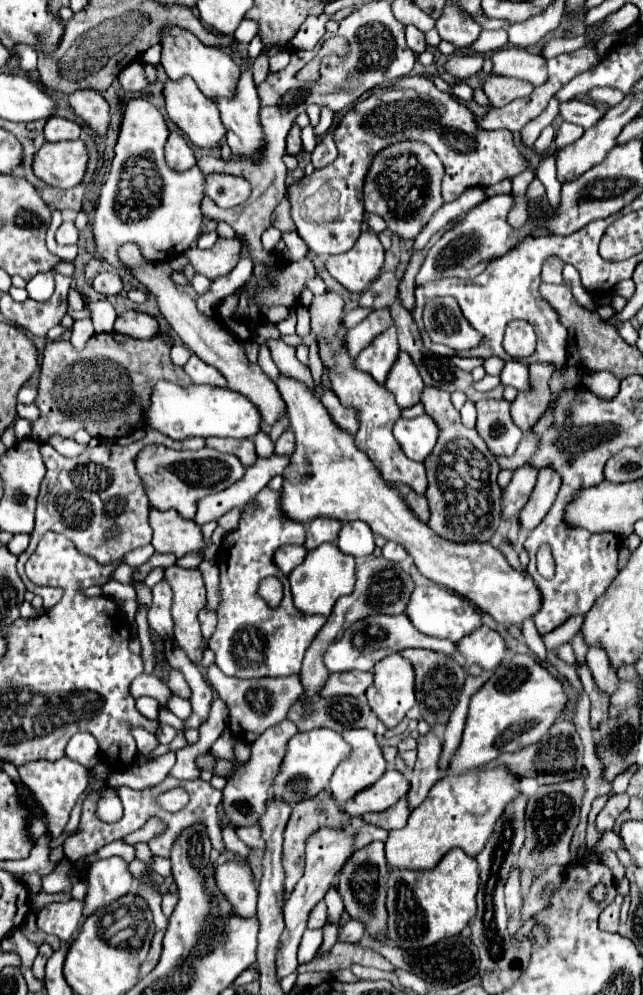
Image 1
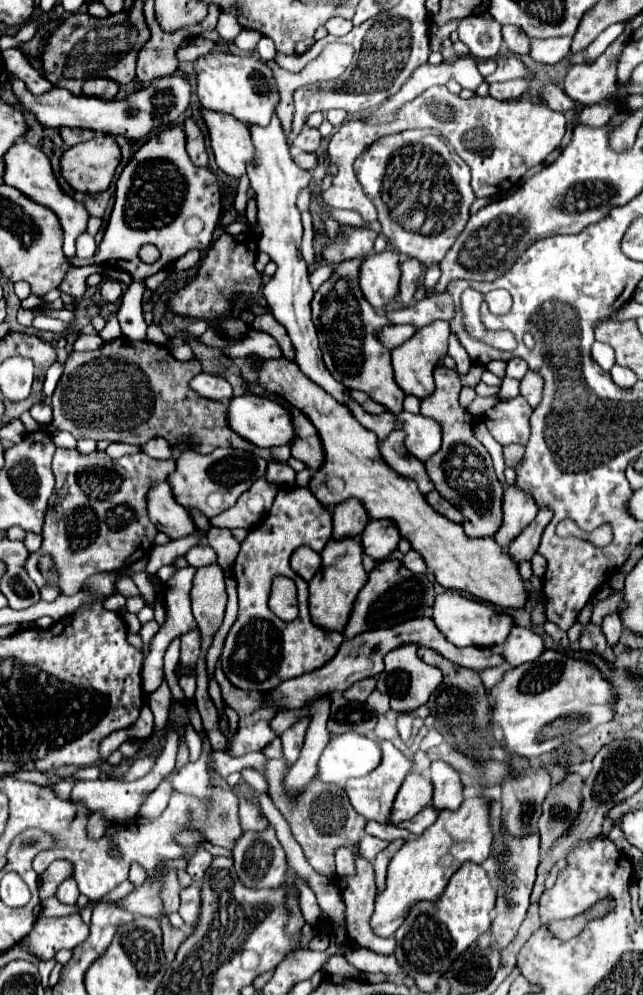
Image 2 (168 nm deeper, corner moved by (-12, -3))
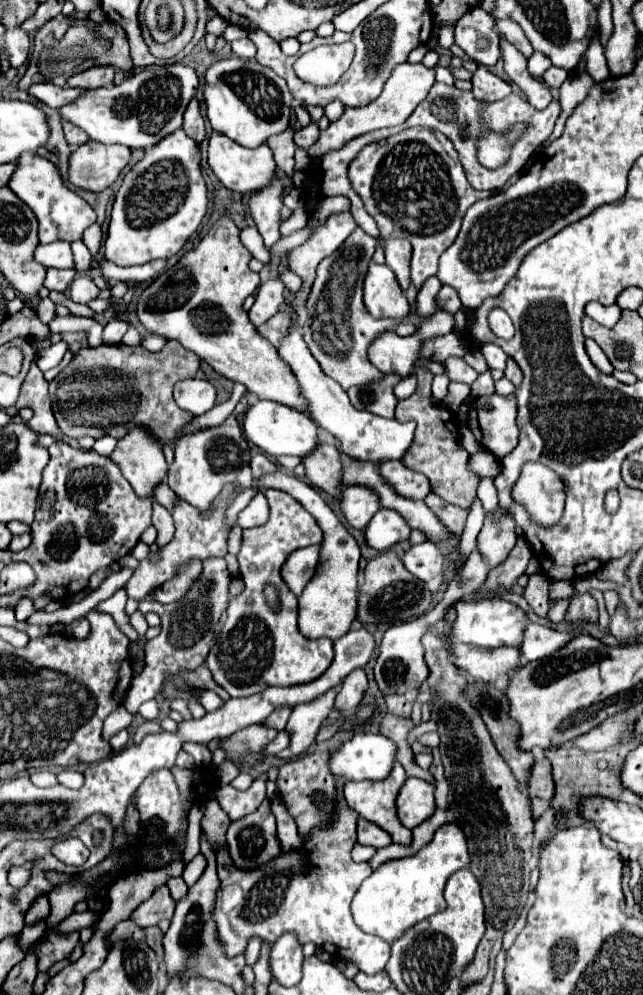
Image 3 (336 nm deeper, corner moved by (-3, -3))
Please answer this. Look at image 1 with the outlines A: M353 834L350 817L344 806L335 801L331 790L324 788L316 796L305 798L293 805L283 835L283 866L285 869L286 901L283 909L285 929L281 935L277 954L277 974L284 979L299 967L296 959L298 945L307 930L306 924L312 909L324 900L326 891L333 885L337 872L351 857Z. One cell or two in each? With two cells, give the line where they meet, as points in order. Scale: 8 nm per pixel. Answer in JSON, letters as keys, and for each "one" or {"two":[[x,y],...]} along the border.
{"A":{"two":[[350,826],[343,829],[319,828],[306,841],[304,847],[304,872],[289,894]]}}

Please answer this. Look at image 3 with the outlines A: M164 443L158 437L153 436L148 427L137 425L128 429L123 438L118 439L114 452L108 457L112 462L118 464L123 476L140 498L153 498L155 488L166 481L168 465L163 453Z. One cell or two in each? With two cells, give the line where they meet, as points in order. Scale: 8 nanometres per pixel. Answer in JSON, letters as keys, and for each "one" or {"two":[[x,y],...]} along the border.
{"A":"one"}

